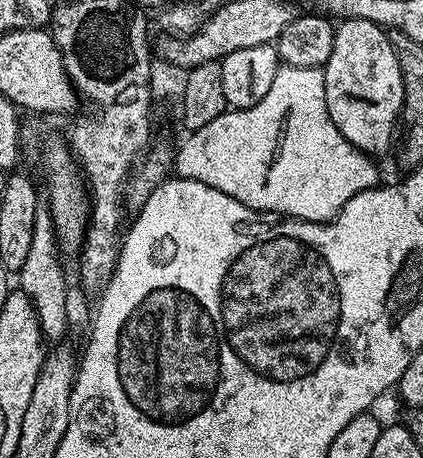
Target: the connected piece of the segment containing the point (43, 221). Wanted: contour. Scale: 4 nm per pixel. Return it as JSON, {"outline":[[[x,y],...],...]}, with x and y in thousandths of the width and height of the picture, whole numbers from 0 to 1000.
{"outline":[[[90,459],[83,474],[83,509],[73,517],[73,546],[64,552],[64,570],[50,581],[45,594],[47,633],[78,659],[83,683],[92,692],[99,734],[109,742],[144,740],[154,723],[165,721],[158,692],[158,648],[165,620],[154,618],[154,592],[144,585],[149,559],[135,537],[135,504],[125,498],[125,472],[113,459]]]}

